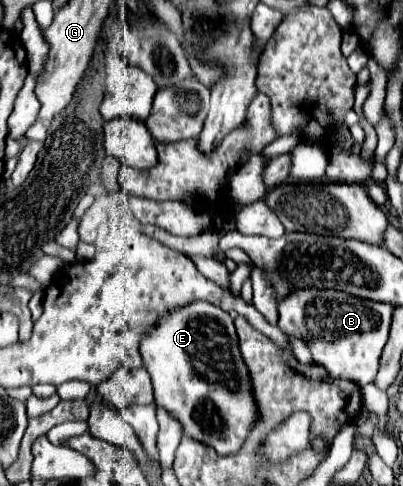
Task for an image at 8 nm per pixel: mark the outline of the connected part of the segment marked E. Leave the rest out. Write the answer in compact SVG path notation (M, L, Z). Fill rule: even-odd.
M191 302L191 306L179 306L179 310L163 314L155 326L147 328L147 334L141 338L139 352L153 382L155 402L181 420L183 434L215 448L219 454L235 454L257 420L257 406L253 402L251 380L247 376L245 362L239 354L231 316L211 302Z

